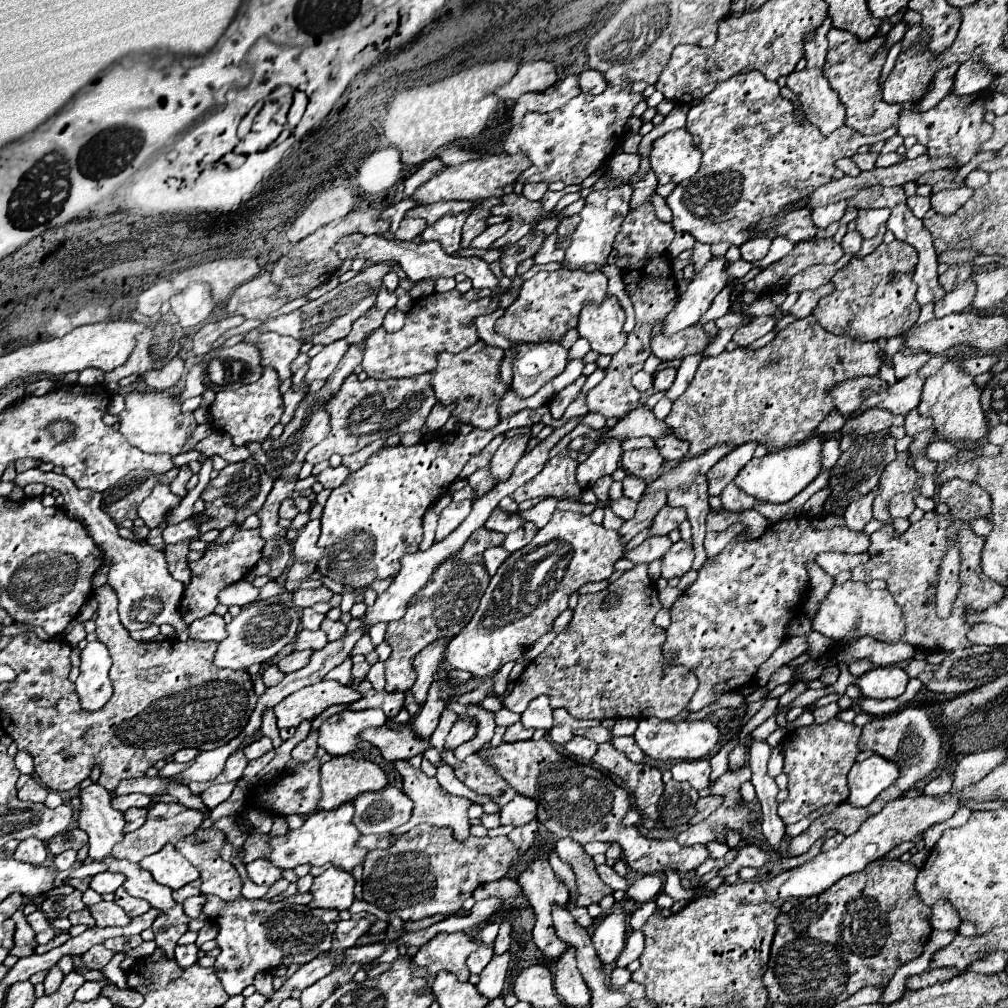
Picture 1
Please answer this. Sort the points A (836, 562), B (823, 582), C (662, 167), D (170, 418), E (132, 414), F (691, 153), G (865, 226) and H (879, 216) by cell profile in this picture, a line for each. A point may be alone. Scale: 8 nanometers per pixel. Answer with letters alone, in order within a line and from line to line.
A
B
C F
D E
G H

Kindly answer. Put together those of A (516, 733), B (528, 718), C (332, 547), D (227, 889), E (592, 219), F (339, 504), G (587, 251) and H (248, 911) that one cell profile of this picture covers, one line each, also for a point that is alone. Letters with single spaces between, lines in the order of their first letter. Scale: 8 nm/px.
A
B
C F
D
E G
H

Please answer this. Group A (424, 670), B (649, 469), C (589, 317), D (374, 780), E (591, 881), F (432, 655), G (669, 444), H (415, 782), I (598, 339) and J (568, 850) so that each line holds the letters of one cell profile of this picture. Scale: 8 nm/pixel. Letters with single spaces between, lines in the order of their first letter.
A F
B
C I
D
E J
G
H

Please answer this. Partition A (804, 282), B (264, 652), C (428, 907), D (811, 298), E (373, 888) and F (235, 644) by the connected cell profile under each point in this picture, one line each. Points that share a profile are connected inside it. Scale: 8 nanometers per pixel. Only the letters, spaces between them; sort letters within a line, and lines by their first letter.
A
B F
C E
D

